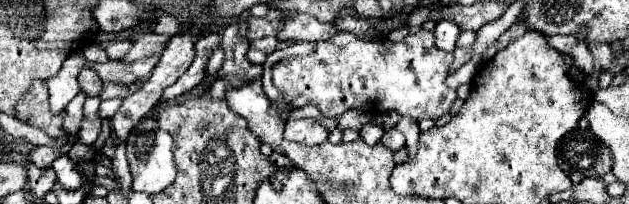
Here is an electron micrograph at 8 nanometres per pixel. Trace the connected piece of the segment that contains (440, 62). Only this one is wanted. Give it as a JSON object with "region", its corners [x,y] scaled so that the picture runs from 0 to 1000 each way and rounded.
{"region":[[[668,142],[645,191],[623,211],[617,191],[569,191],[563,162],[541,152],[525,201],[502,211],[502,250],[490,279],[461,279],[432,328],[436,426],[452,466],[464,525],[499,515],[515,574],[541,574],[547,544],[572,534],[585,564],[607,564],[620,534],[655,583],[696,583],[715,544],[725,485],[725,446],[709,426],[709,377],[719,328],[719,260],[696,250],[690,221],[690,162]]]}

